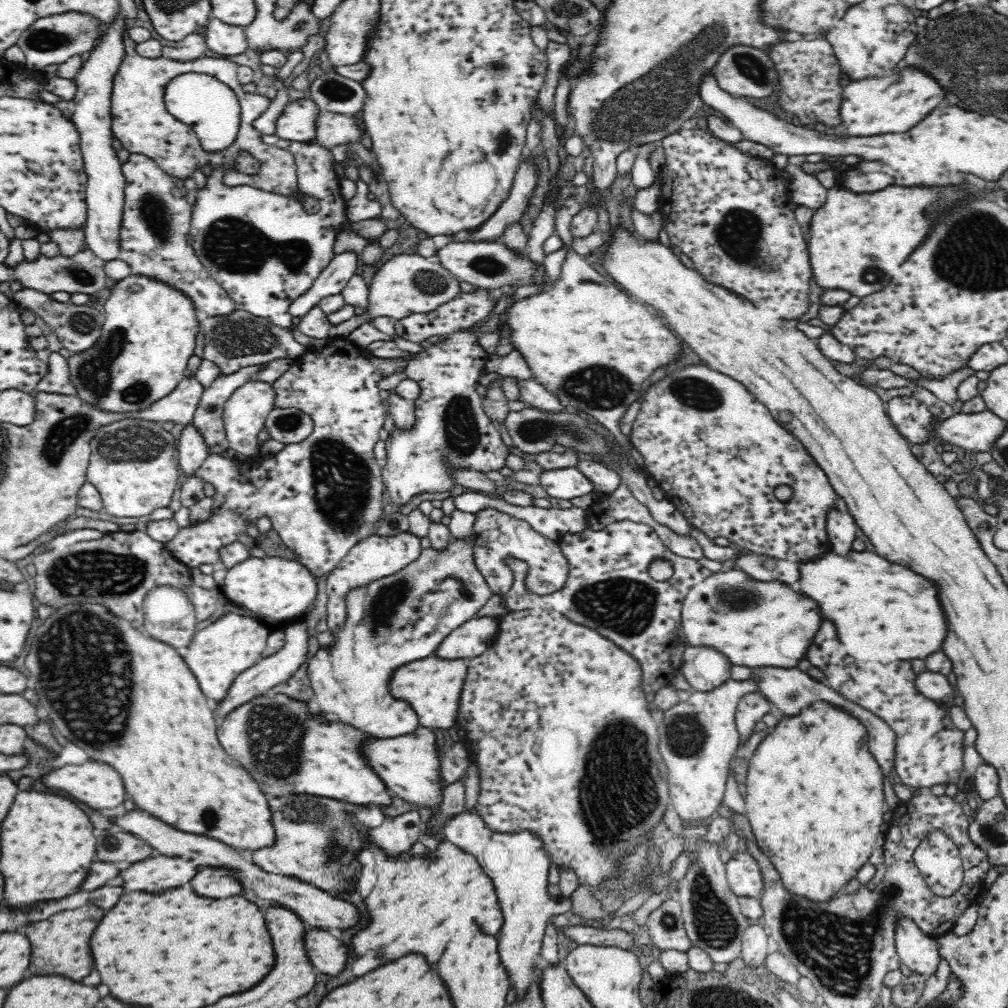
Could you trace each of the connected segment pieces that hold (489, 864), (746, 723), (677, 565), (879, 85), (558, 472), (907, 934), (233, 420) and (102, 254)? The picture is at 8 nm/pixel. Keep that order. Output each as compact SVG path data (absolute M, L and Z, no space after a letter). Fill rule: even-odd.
M474 808L463 812L445 822L443 833L445 838L462 850L475 856L484 873L494 883L494 891L498 897L498 906L502 911L502 928L497 932L498 955L500 965L508 973L510 989L515 992L514 1002L519 1003L536 981L536 959L540 956L542 939L546 932L548 918L554 914L570 911L570 898L554 898L548 894L548 870L551 863L542 849L540 839L532 832L517 833L492 832Z
M758 691L743 696L736 706L734 723L740 737L740 745L748 742L748 737L752 736L755 724L761 720L762 716L772 710L772 705L766 697L760 695Z
M631 520L612 522L608 528L603 530L594 531L587 528L575 534L564 535L560 538L559 543L562 555L568 561L568 578L566 578L561 590L553 592L549 596L537 596L524 587L526 563L518 559L512 559L510 556L504 558L506 567L510 567L510 571L512 571L512 586L510 586L508 592L498 595L504 599L508 610L521 611L526 608L542 606L544 609L558 611L573 623L583 624L599 632L600 635L610 639L616 646L634 657L642 671L642 690L645 693L655 693L668 685L670 680L676 676L676 672L679 671L679 668L672 665L670 658L672 658L674 648L683 642L682 632L680 632L683 600L695 584L708 578L712 572L698 564L696 559L682 558L682 556L674 554L668 547L664 546L658 534L650 526ZM656 559L672 562L674 574L670 580L658 582L648 574L650 564Z
M904 67L902 70L897 70L887 77L870 77L852 81L842 90L842 100L838 115L840 115L840 126L846 129L848 137L873 137L883 134L896 134L908 132L912 126L916 126L920 120L924 120L938 102L944 102L944 92L942 88L936 84L934 78L926 76L920 69L912 67Z
M576 467L544 470L540 475L540 480L541 486L546 489L554 502L560 498L570 500L570 498L594 492L590 479L578 472Z
M896 916L894 944L896 956L918 974L934 974L940 957L936 941L907 916Z
M252 380L240 386L225 403L222 410L228 447L245 456L259 454L258 434L264 427L264 420L276 405L276 389L267 381Z
M119 16L111 28L106 30L100 42L90 54L90 58L81 66L75 76L78 87L74 102L74 112L71 115L73 124L80 133L82 161L87 174L85 199L87 202L87 221L83 228L85 232L86 248L104 262L120 258L121 226L123 222L123 208L126 206L126 175L123 163L117 155L115 136L111 131L110 92L112 80L120 62L125 56L122 40L124 20Z

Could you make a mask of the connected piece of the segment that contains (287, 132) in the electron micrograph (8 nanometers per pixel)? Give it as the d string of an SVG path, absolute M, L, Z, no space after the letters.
M309 97L289 101L278 117L275 135L294 142L316 142L319 112L319 106Z

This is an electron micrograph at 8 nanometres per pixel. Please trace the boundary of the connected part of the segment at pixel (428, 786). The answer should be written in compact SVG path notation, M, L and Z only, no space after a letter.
M419 726L410 736L398 736L397 738L385 737L384 739L371 738L364 741L360 740L359 748L361 756L365 758L365 762L370 766L378 778L384 781L384 786L389 789L393 796L398 796L408 803L412 803L415 808L420 806L430 806L434 809L442 803L442 778L440 779L441 763L436 752L436 738L432 734L432 730L423 726Z

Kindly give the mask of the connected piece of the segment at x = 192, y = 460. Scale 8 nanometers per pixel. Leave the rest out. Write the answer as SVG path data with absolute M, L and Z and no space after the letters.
M190 422L184 425L176 442L177 455L184 474L190 477L209 454L203 434Z

